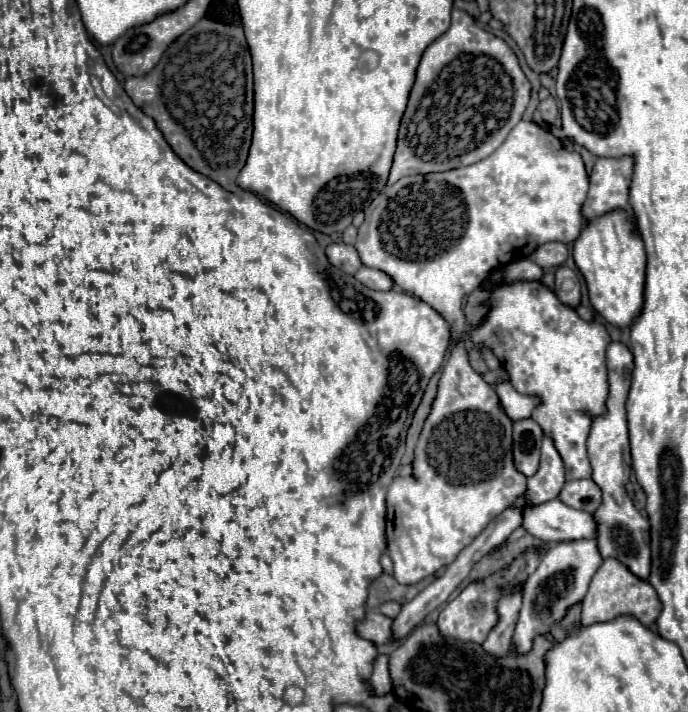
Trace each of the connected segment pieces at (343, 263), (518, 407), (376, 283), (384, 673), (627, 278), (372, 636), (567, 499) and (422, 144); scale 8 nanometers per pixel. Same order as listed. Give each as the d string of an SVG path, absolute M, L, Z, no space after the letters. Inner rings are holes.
M344 242L330 244L326 248L326 254L328 254L328 260L332 262L332 266L344 270L346 274L354 274L362 266L356 248L350 244L344 244Z
M500 380L496 384L496 392L500 396L502 408L506 410L506 414L512 420L520 420L520 418L530 418L532 408L536 406L536 398L534 396L524 396L520 392L514 390L514 386L508 380Z
M362 266L354 278L358 282L364 282L364 286L372 286L372 290L390 290L392 288L392 278L388 278L388 274L384 274L382 270L376 270L376 268L368 268L368 266Z
M378 656L376 664L374 664L374 674L370 678L370 684L374 686L374 690L378 694L390 692L392 682L390 682L390 674L388 674L388 658L386 656Z
M622 210L610 212L586 224L574 242L572 257L588 284L588 296L594 310L612 326L628 328L644 308L646 254L644 242L632 232L632 224Z
M368 610L364 622L360 622L356 628L362 638L380 646L380 644L392 642L392 624L394 624L394 620L384 616L382 612Z
M592 480L566 482L558 498L564 504L568 504L576 510L584 510L584 512L594 512L598 508L598 504L602 502L600 488Z
M452 10L450 28L424 50L422 60L418 64L416 82L410 90L408 106L402 116L398 148L394 154L388 184L394 184L404 176L444 172L484 160L506 140L510 130L520 122L528 100L530 82L520 70L518 58L508 48L508 44L502 38L496 38L494 34L478 28L466 12Z

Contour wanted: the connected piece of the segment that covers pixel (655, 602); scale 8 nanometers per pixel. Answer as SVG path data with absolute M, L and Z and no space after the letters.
M608 558L600 566L600 570L594 574L588 594L582 600L582 626L598 624L598 622L610 622L618 616L634 616L642 626L650 628L660 614L660 600L656 598L656 590L640 578L636 578L626 566L620 566L620 562Z

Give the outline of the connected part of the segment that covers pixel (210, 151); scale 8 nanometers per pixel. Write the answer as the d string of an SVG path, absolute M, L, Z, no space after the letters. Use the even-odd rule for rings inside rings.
M202 18L196 26L184 32L164 52L160 62L144 76L124 78L124 90L132 102L152 116L162 130L172 150L196 172L212 178L228 192L238 192L236 178L246 164L248 148L252 140L252 112L254 112L254 82L252 82L252 58L240 26L222 24L210 18Z

